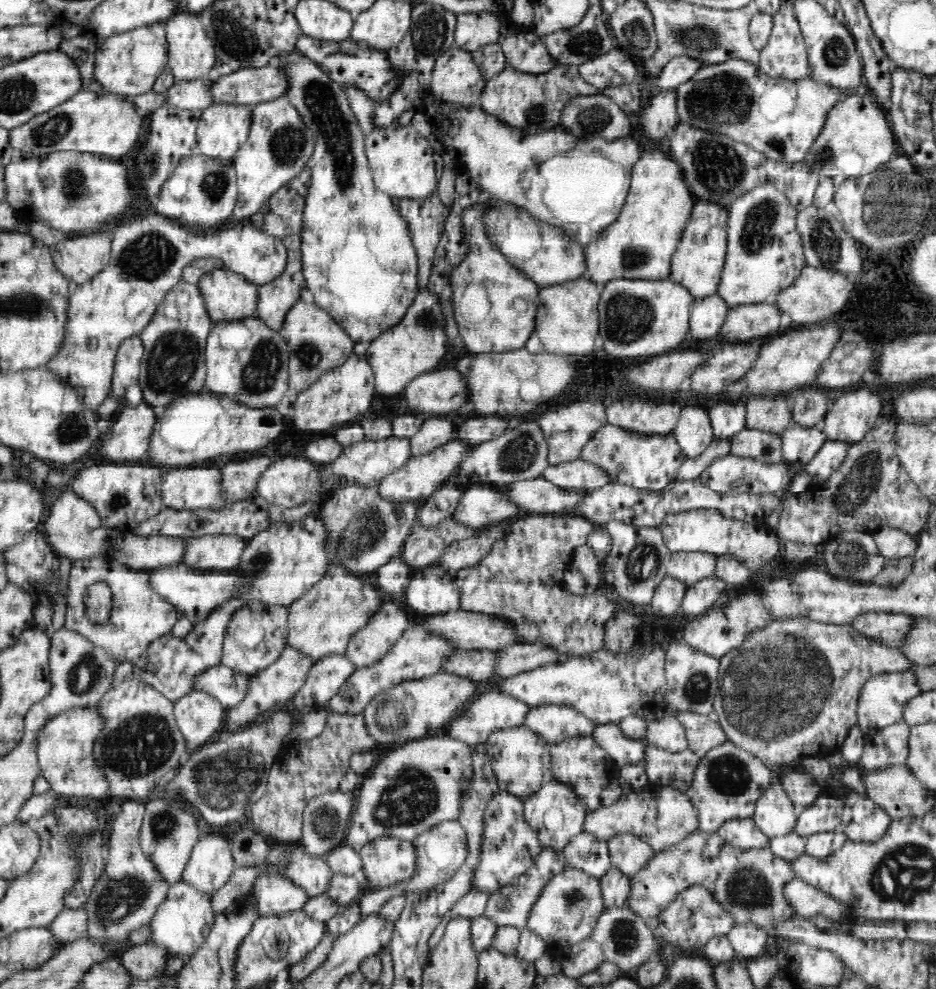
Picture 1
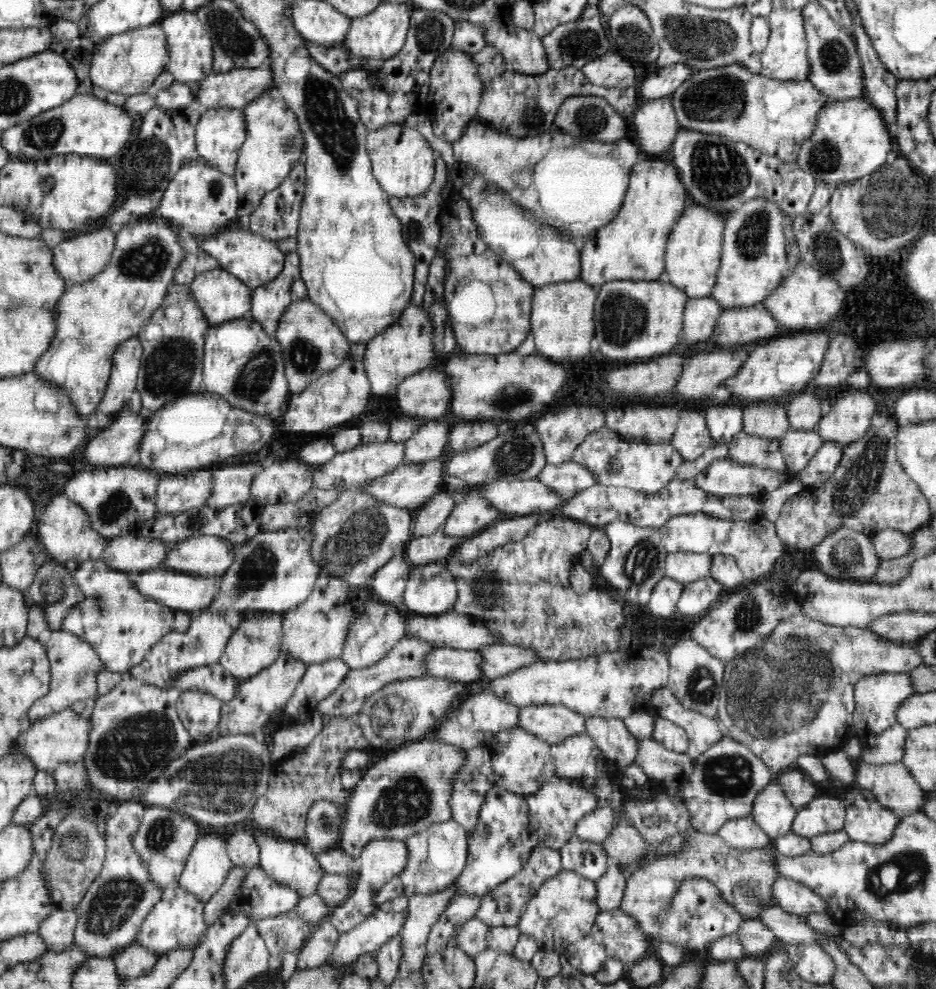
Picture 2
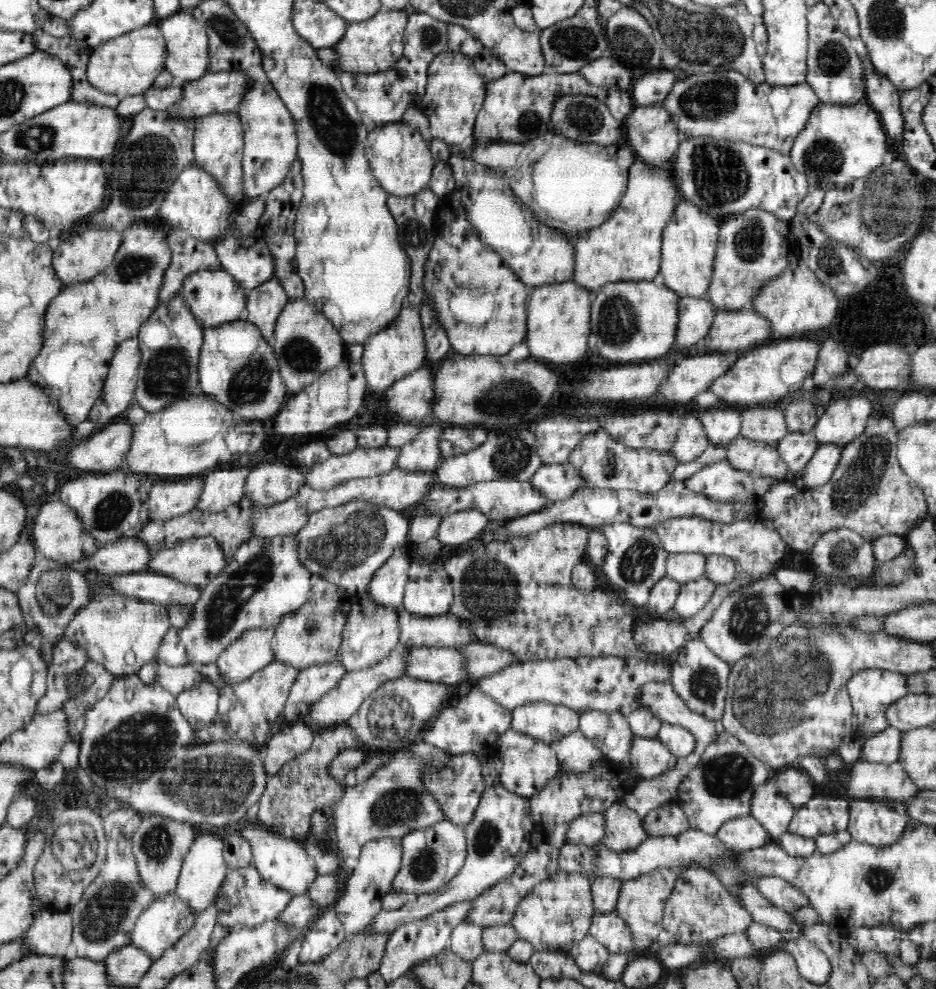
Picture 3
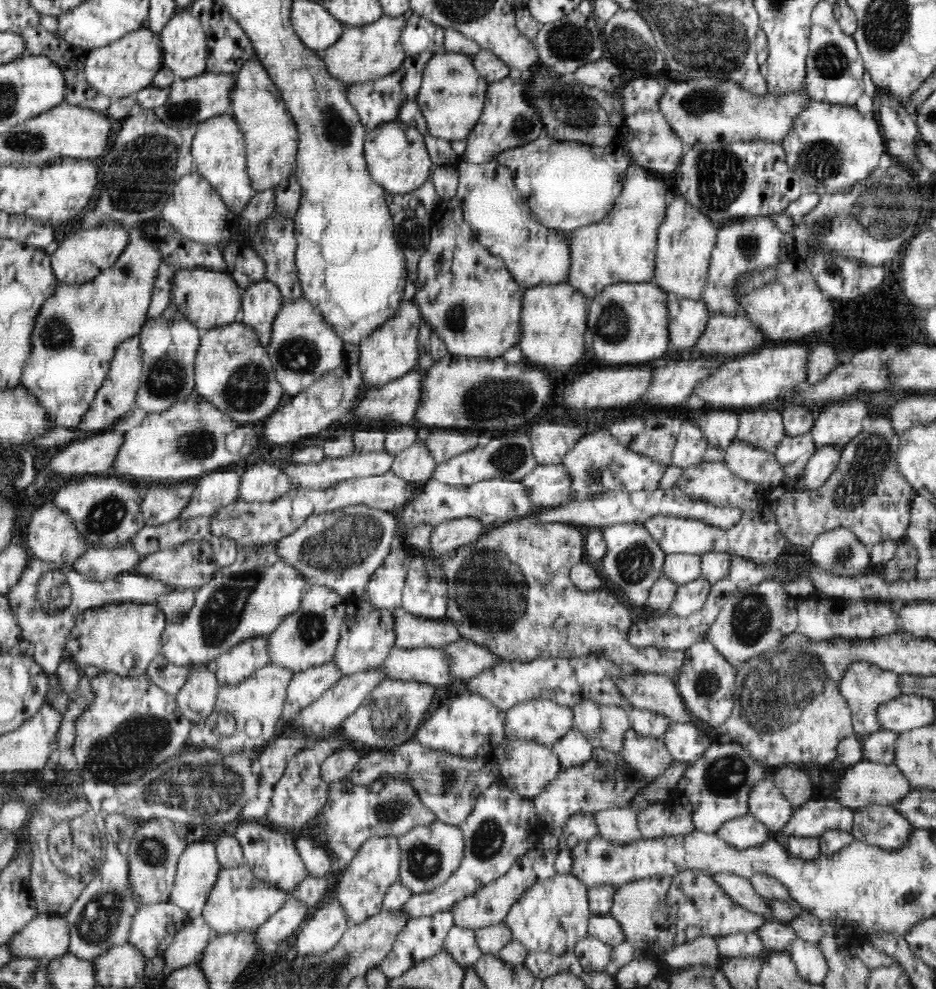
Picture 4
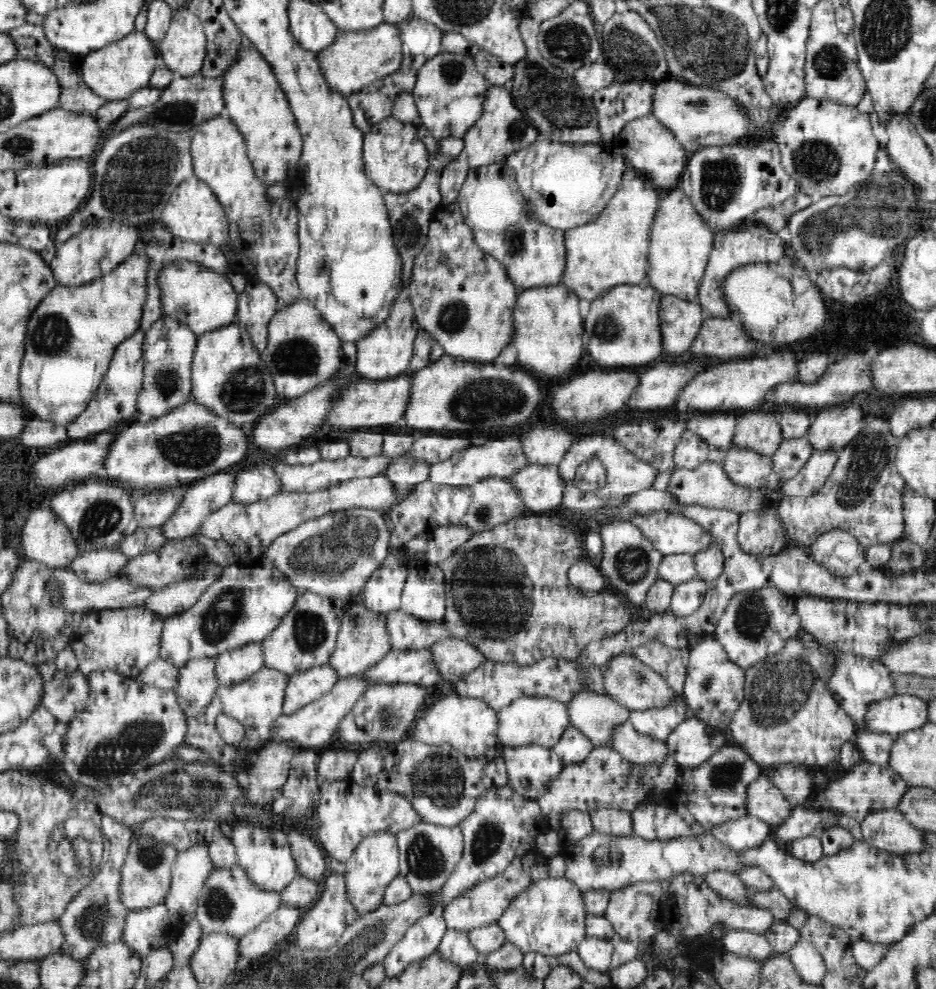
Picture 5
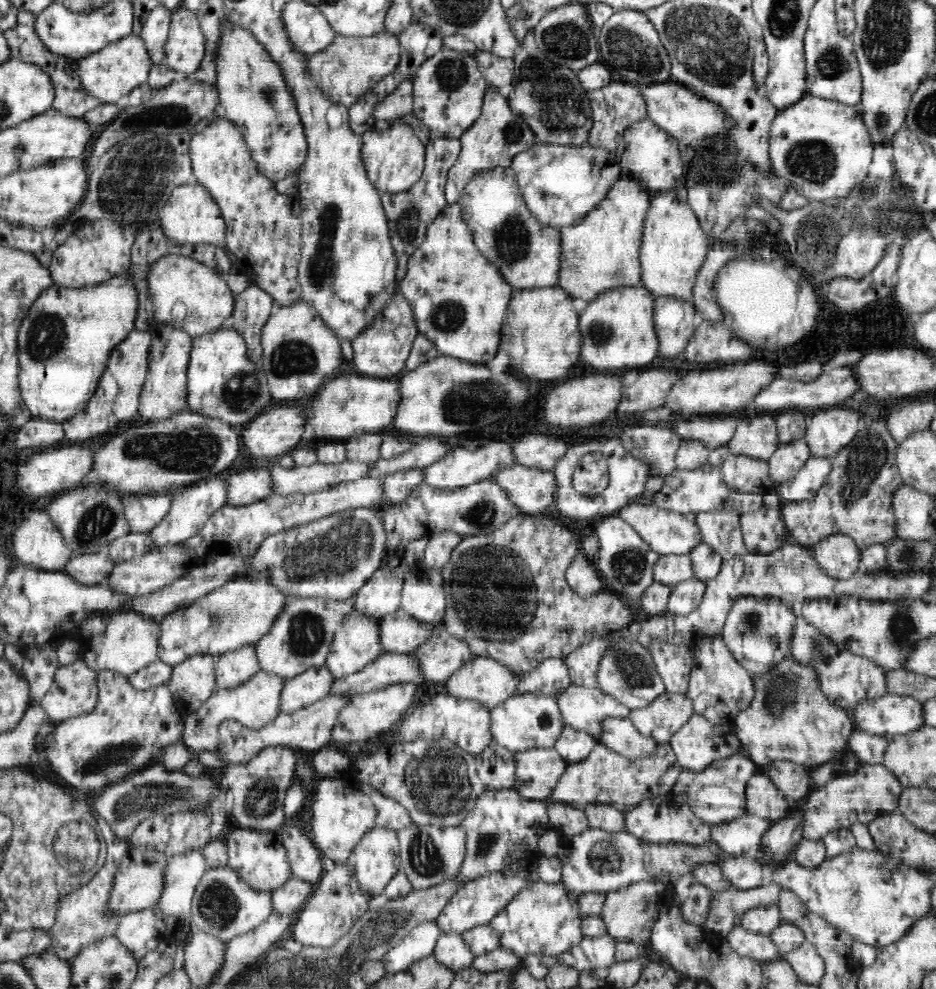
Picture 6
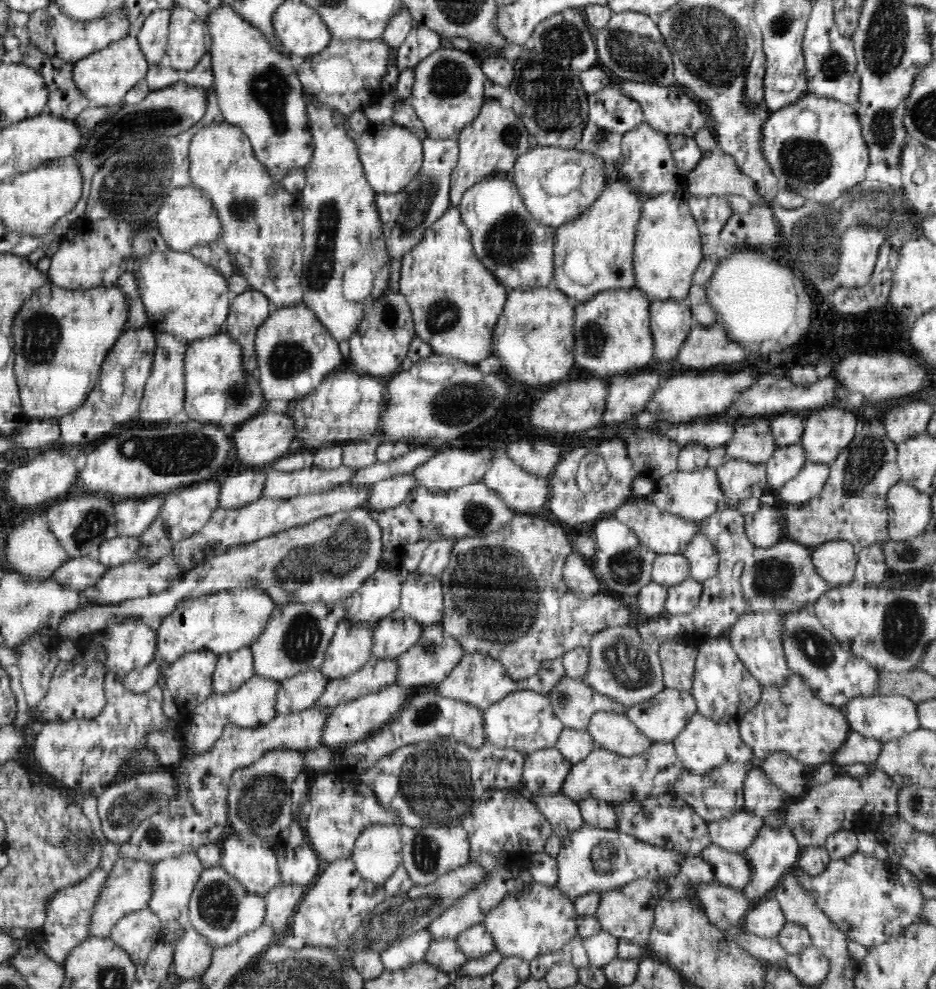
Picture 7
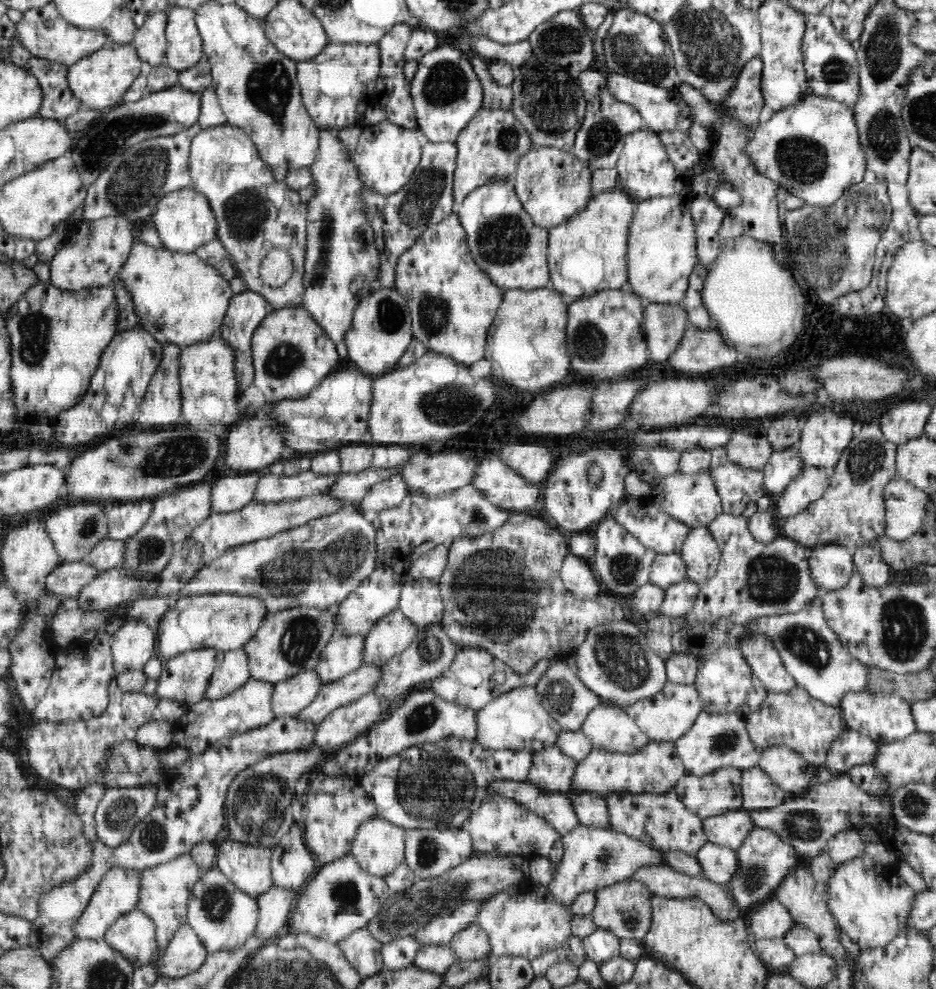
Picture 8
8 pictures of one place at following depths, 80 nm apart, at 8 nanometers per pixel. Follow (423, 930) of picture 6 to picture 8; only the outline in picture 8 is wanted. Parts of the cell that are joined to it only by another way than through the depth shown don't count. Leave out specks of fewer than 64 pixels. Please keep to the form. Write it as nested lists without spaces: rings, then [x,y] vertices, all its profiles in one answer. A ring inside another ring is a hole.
[[[414,936],[386,942],[381,948],[383,968],[391,971],[407,968],[413,964],[421,947],[420,941]]]

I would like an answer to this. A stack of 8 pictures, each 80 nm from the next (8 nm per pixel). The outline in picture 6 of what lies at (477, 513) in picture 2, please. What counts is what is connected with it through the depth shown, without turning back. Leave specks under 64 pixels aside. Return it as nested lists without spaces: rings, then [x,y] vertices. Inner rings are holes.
[[[440,531],[428,534],[427,547],[422,558],[423,566],[442,571],[449,561],[452,551],[460,544],[464,536],[450,531]]]

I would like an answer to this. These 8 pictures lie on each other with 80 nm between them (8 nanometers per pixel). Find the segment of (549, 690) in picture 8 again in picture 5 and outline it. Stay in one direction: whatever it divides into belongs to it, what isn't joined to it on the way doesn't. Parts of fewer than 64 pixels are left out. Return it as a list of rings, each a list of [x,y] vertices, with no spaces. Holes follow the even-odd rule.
[[[580,690],[580,692],[573,694],[565,702],[565,710],[568,713],[572,728],[577,728],[580,732],[583,732],[594,747],[612,747],[609,734],[612,733],[614,726],[628,721],[630,715],[630,710],[620,705],[610,695],[600,695],[588,690]]]

